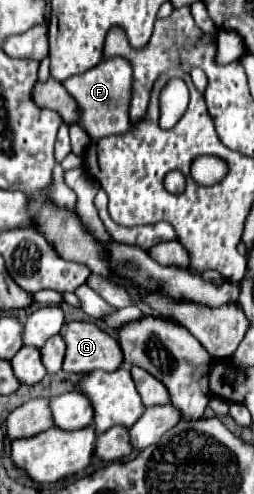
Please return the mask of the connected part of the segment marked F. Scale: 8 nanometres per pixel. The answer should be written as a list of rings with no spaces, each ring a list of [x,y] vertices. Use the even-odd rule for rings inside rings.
[[[122,56],[106,58],[88,74],[80,74],[76,78],[64,80],[66,90],[78,102],[78,118],[74,124],[82,126],[90,138],[102,138],[108,134],[124,134],[130,126],[128,118],[128,104],[132,98],[132,64],[126,62]]]

